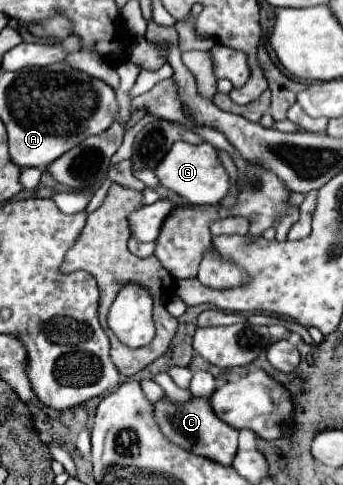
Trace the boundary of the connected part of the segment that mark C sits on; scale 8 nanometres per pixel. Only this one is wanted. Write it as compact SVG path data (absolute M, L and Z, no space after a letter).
M165 395L153 403L153 415L161 433L165 433L171 443L179 445L181 449L187 449L189 453L231 465L237 451L237 429L221 423L205 397L191 397L189 401L171 401Z

